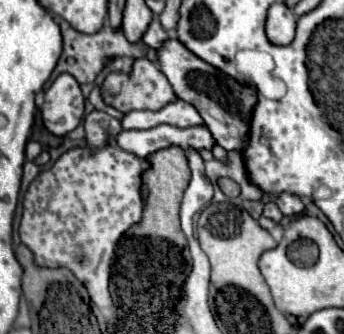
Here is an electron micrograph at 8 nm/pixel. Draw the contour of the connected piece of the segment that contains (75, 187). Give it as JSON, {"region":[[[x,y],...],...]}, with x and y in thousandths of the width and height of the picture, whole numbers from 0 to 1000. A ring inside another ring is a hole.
{"region":[[[297,440],[291,452],[203,446],[192,452],[140,512],[122,512],[81,560],[70,590],[70,638],[58,668],[58,716],[105,763],[105,787],[128,799],[198,799],[256,865],[267,907],[291,925],[331,919],[320,883],[323,799],[334,769],[334,743],[360,704],[360,692],[401,668],[413,650],[413,512],[430,500],[430,482],[384,458],[360,458],[349,440]]]}

